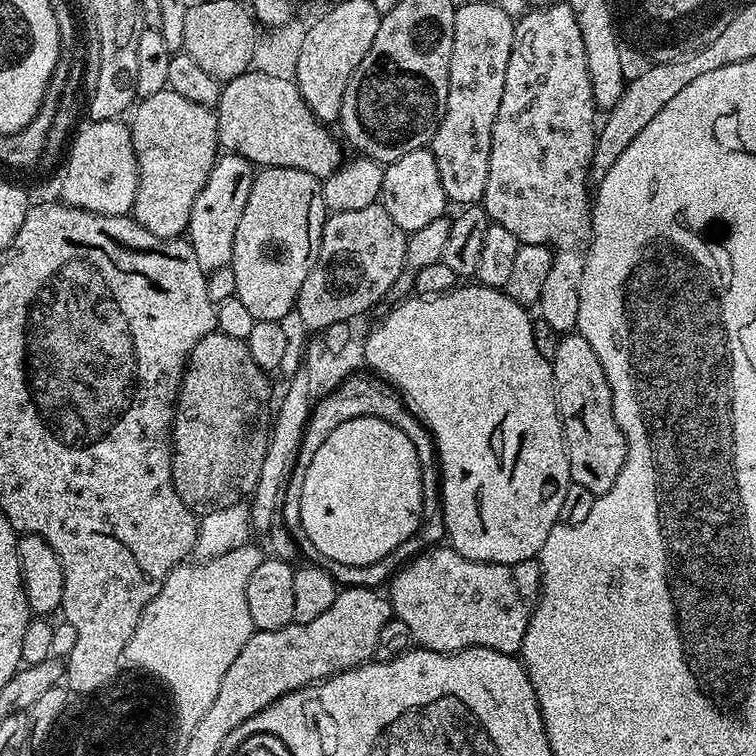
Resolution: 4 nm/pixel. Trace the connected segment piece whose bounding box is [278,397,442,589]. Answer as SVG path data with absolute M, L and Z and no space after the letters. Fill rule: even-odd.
M322 397L313 406L312 412L309 414L308 421L312 423L312 428L305 428L304 437L301 440L301 446L298 450L298 458L296 464L292 468L292 477L288 483L284 485L282 493L282 503L278 508L278 516L282 521L284 519L284 528L288 531L288 536L294 543L300 547L300 552L305 557L305 561L311 562L326 570L326 574L330 574L330 578L336 580L337 585L345 588L374 588L379 589L381 586L387 585L392 577L396 575L397 568L408 563L414 556L419 556L433 543L432 535L435 534L436 528L442 524L442 485L440 482L440 473L438 471L438 457L436 454L436 443L432 439L431 433L426 435L415 435L411 438L414 442L415 449L418 450L418 462L420 469L424 475L424 518L420 521L420 529L414 534L410 534L410 538L406 538L406 542L402 542L402 546L398 546L398 550L394 550L386 558L382 558L376 564L371 564L363 568L362 566L342 566L342 562L334 562L330 558L326 558L320 551L314 547L314 542L310 542L310 538L306 538L306 530L302 530L302 522L300 521L300 495L302 494L303 476L306 470L310 470L310 462L314 459L314 453L318 451L316 445L316 436L320 436L320 424L324 424L324 428L332 428L338 430L336 424L336 404L330 402L326 397Z

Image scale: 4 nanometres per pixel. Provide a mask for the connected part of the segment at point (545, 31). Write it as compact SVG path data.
M549 2L545 8L533 7L517 20L520 21L512 32L512 49L506 52L504 61L504 89L494 118L482 206L488 212L489 221L510 230L521 245L542 244L551 249L552 265L542 282L538 310L546 327L553 328L556 334L568 334L578 322L582 270L586 270L592 241L592 204L588 184L598 131L598 109L592 97L582 30L578 28L578 18L574 18L574 10L568 3Z

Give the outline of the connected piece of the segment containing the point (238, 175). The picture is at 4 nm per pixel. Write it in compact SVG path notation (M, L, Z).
M221 155L210 170L210 178L206 178L206 186L202 186L198 198L194 198L186 239L194 250L194 258L198 258L198 266L206 274L227 268L232 263L234 234L238 234L238 222L242 219L242 210L246 210L246 198L250 198L253 175L254 165L244 156Z

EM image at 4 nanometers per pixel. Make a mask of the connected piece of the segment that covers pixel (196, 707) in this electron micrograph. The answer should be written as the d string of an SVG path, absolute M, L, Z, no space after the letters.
M243 544L213 560L178 565L166 578L162 590L158 590L156 597L144 607L142 618L124 651L129 660L148 665L148 668L156 669L156 672L171 681L176 699L181 704L178 707L181 733L192 732L194 726L202 722L202 714L210 710L210 705L222 687L222 674L230 670L234 658L238 658L242 646L246 646L252 637L254 629L252 619L244 607L244 591L250 582L250 574L254 574L254 570L258 570L258 566L266 559L265 553L260 553L254 544Z

